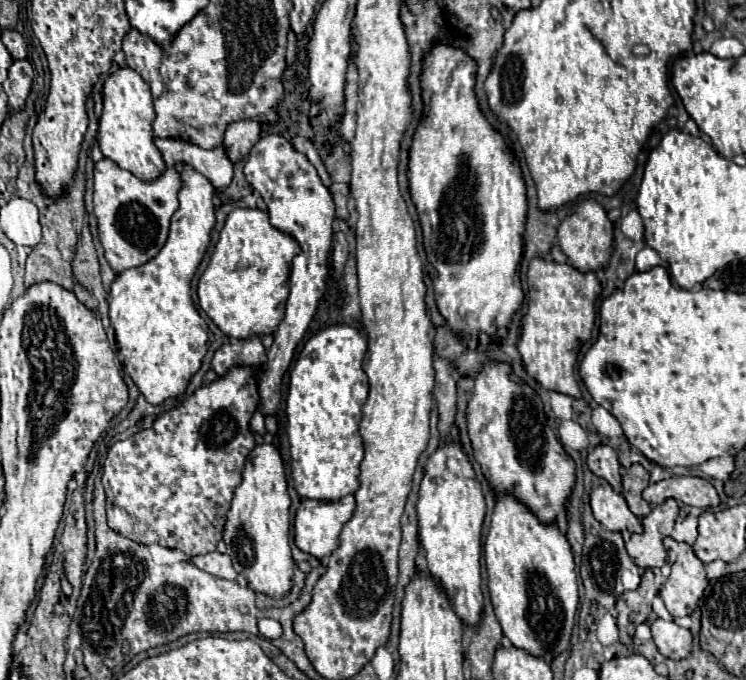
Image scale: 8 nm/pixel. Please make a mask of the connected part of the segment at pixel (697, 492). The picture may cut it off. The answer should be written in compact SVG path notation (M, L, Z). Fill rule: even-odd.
M674 476L656 484L650 484L644 492L642 492L644 500L652 506L662 504L668 498L680 500L688 506L696 506L696 508L714 508L720 504L718 492L714 490L714 486L704 480L704 478L694 478L694 476Z

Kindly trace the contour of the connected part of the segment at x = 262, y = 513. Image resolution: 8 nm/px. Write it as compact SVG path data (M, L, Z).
M256 446L246 458L242 484L234 490L234 500L224 524L224 542L234 568L254 586L254 590L272 598L280 598L292 588L294 560L288 546L288 532L290 496L280 452L276 446Z

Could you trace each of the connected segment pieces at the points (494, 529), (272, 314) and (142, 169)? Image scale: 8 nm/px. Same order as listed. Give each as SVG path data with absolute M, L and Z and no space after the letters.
M502 494L496 500L490 530L484 540L484 560L488 570L490 598L494 604L494 612L502 624L504 636L516 648L526 648L530 654L542 656L546 662L552 662L556 654L568 648L578 608L578 582L574 570L574 556L566 534L558 528L556 522L542 524L536 518L536 514L512 494Z
M234 208L226 216L210 262L200 276L200 308L228 338L274 334L284 316L292 258L298 252L300 246L292 236L270 226L268 212Z
M120 68L104 84L104 112L100 116L98 146L106 158L132 172L142 182L152 182L166 172L166 162L154 144L154 106L150 86L132 68Z

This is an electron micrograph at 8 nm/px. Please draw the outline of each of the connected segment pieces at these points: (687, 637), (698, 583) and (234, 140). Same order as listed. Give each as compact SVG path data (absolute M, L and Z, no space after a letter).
M662 618L652 622L652 640L658 652L672 660L682 660L690 654L692 648L692 634L686 628L676 626L674 622L666 622Z
M664 538L664 546L668 552L672 574L660 590L660 598L664 600L666 610L672 614L672 618L688 616L694 612L708 586L704 564L688 544L676 542L674 538Z
M256 120L232 122L226 128L226 136L224 136L224 148L230 160L238 162L244 156L248 156L250 148L260 140L260 132L262 132L262 126Z

